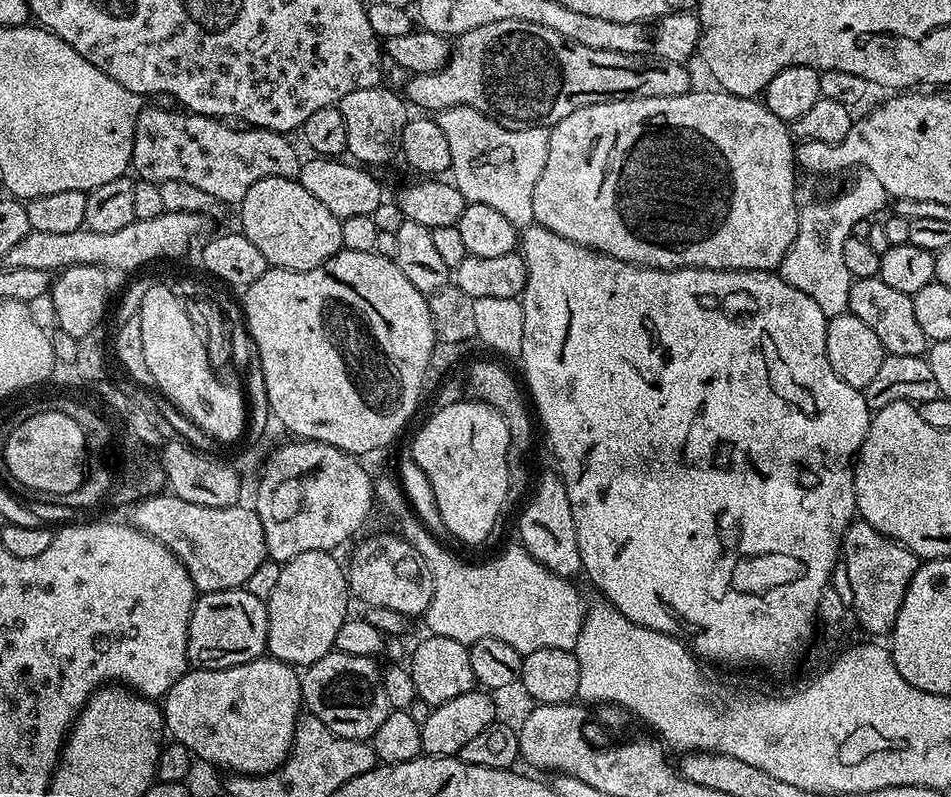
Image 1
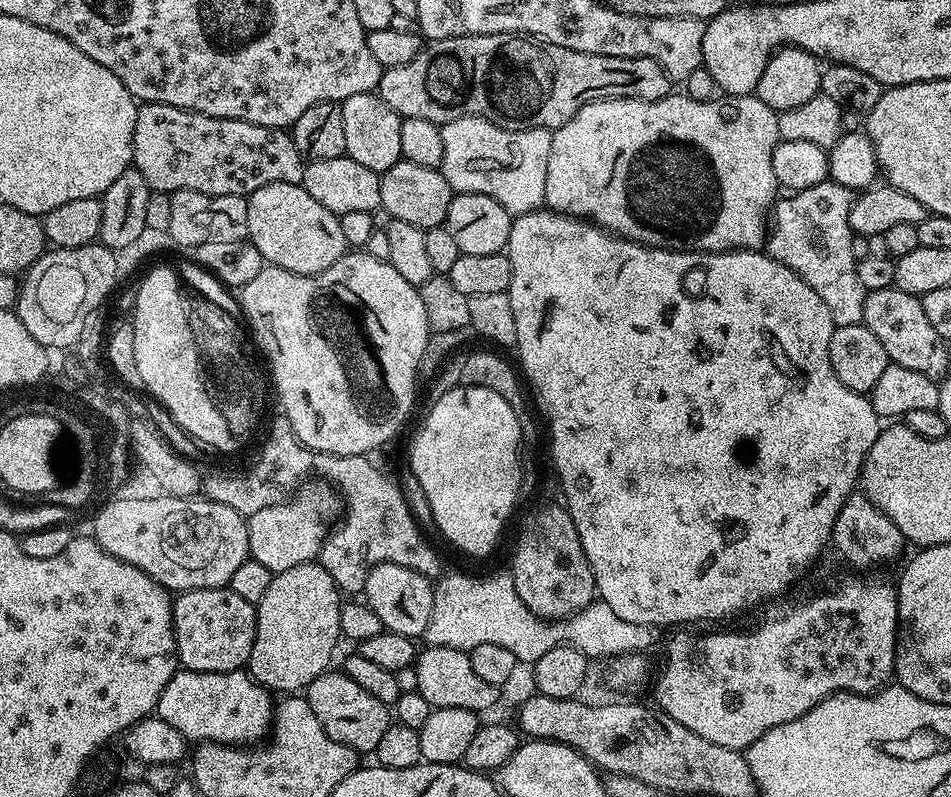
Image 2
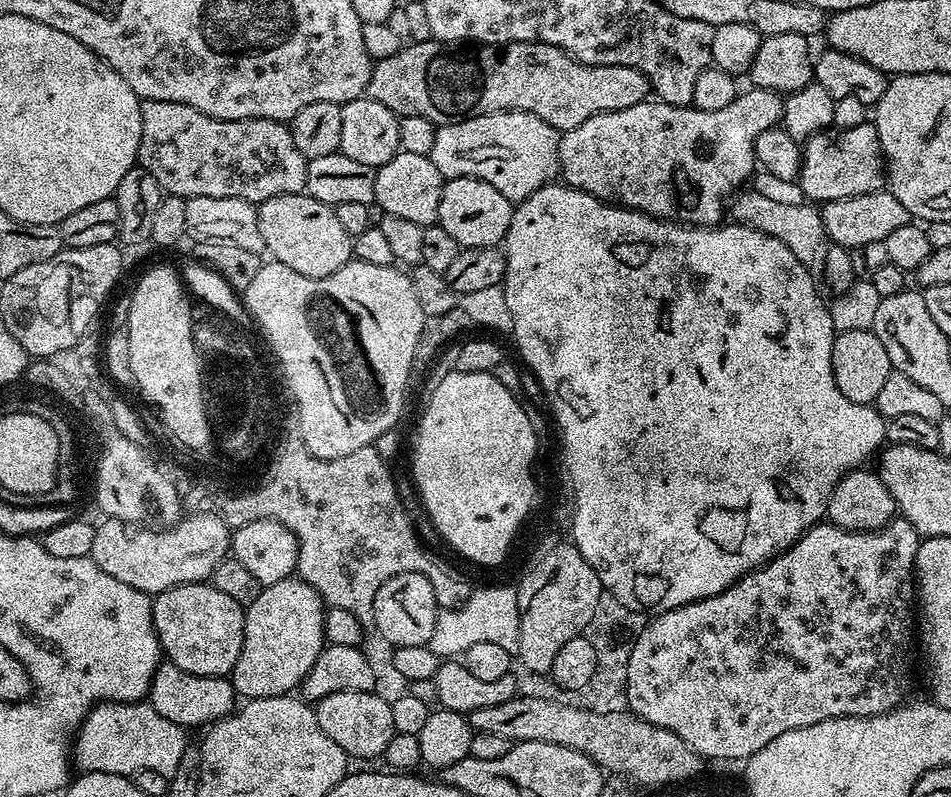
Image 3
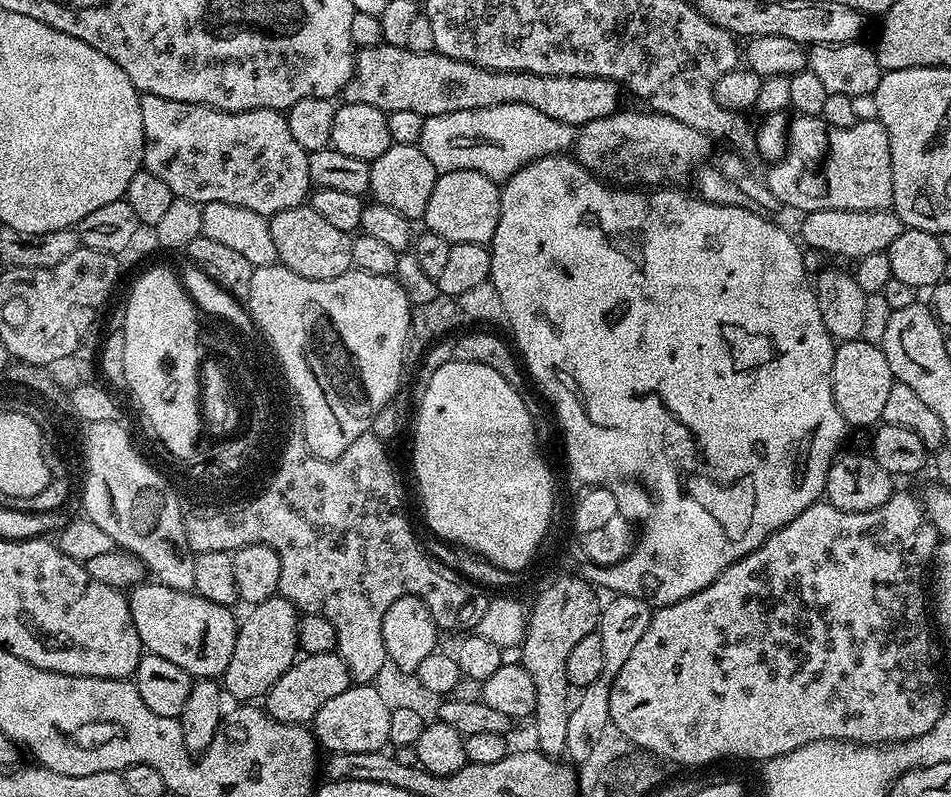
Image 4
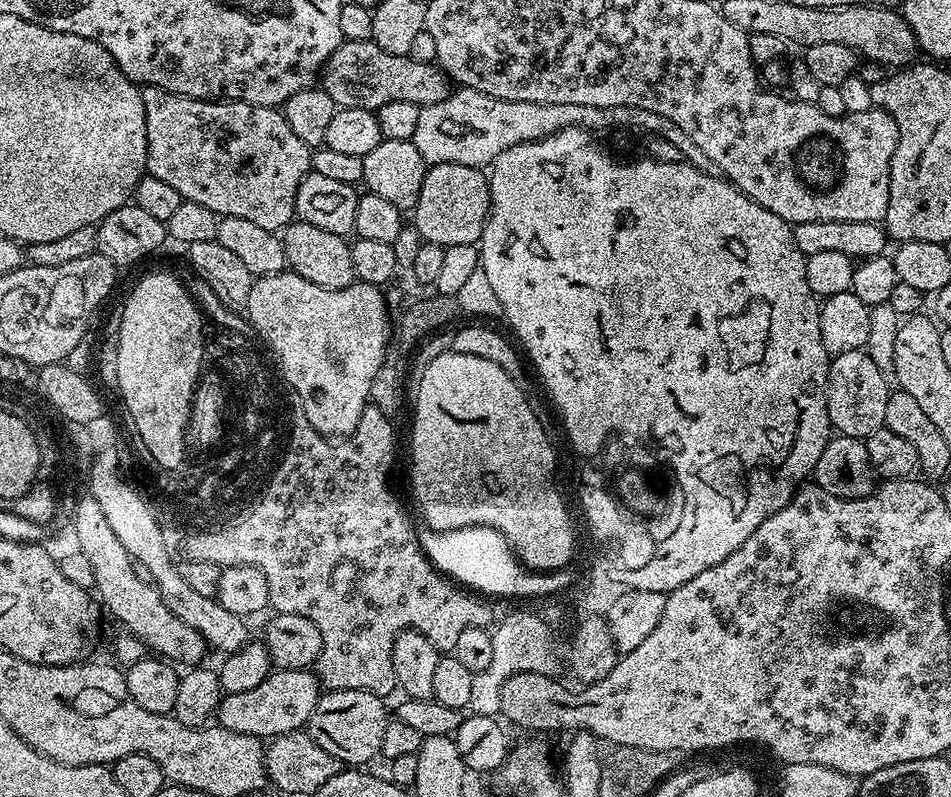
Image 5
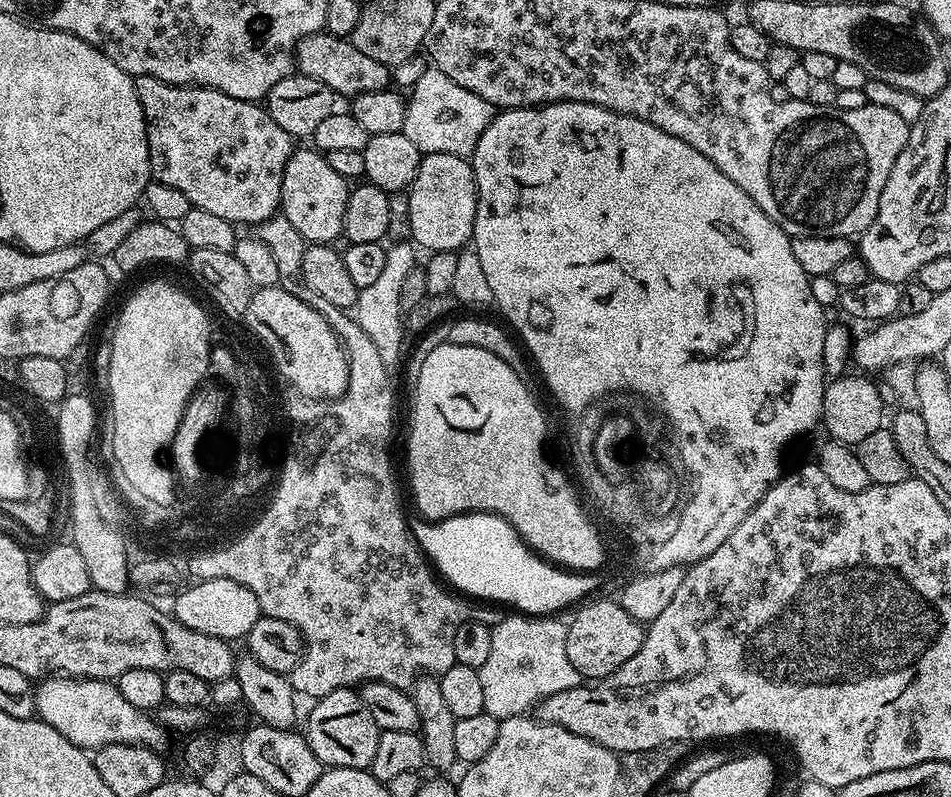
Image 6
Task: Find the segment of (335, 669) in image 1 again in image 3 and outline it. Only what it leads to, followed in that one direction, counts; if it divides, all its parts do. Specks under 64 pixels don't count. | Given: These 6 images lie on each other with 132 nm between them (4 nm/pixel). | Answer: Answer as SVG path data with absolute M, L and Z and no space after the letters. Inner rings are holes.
M335 692L315 701L318 726L326 730L329 738L334 738L338 746L350 758L372 760L383 757L390 738L396 733L394 717L390 715L391 703L383 700L376 692Z

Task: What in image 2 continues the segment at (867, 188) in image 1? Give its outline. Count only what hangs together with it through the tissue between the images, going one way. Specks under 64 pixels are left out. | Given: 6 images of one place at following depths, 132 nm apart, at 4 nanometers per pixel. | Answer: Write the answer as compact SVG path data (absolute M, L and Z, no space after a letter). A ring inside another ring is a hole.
M824 178L819 184L791 193L787 198L789 200L777 199L770 213L770 231L766 236L768 255L797 272L812 287L814 294L826 302L835 327L861 323L866 293L862 282L858 282L857 253L852 253L854 233L850 226L850 210L854 201L853 189Z

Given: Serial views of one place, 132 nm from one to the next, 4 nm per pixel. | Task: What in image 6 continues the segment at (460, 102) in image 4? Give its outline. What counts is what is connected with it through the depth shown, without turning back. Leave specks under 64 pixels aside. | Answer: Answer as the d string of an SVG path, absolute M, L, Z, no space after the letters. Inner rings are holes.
M326 30L310 34L297 42L294 49L294 68L299 75L315 78L318 82L322 82L322 86L330 86L330 90L340 98L344 98L344 96L351 98L370 90L382 90L389 87L390 84L389 65L374 62L374 58L366 58L366 54L362 54L362 50L358 50L358 46L354 46L351 39L343 36L331 36Z

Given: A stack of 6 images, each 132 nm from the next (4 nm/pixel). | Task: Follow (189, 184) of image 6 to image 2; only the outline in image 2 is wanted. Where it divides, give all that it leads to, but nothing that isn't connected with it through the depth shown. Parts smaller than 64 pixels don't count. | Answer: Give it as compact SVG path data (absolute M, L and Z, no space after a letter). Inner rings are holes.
M144 102L137 107L132 139L134 166L146 178L149 189L174 193L178 190L198 190L207 196L243 196L254 190L270 186L274 182L299 184L304 179L306 163L294 146L291 131L283 128L267 128L254 122L242 122L234 118L207 116L169 104Z

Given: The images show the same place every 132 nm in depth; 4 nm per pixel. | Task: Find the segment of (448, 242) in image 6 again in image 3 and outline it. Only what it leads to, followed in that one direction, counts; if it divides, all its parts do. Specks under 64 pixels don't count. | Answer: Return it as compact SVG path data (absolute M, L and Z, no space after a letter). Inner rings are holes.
M454 176L445 183L442 190L442 202L438 206L438 224L439 227L450 234L460 243L461 248L495 248L503 245L504 235L508 233L510 218L512 217L513 201L507 200L490 182L482 182L478 178L469 176Z

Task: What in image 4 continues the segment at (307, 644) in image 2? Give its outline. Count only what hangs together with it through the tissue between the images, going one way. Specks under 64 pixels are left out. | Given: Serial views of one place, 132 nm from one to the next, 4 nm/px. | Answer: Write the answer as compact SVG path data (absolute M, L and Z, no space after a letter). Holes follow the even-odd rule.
M277 594L266 602L251 605L247 609L248 617L242 620L239 625L236 641L234 642L234 658L230 658L230 666L226 666L222 677L222 688L236 699L236 702L256 702L268 695L268 691L290 670L290 666L298 659L298 649L300 648L300 616L298 609Z

